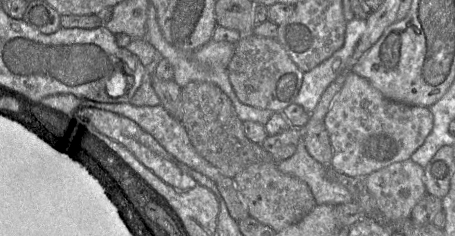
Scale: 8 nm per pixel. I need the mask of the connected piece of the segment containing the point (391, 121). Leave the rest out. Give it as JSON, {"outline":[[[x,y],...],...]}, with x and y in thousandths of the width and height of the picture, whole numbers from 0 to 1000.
{"outline":[[[767,305],[710,517],[732,636],[725,703],[771,750],[804,750],[859,695],[901,674],[945,568],[952,542],[952,487],[938,453],[895,445],[851,419],[809,339]]]}

